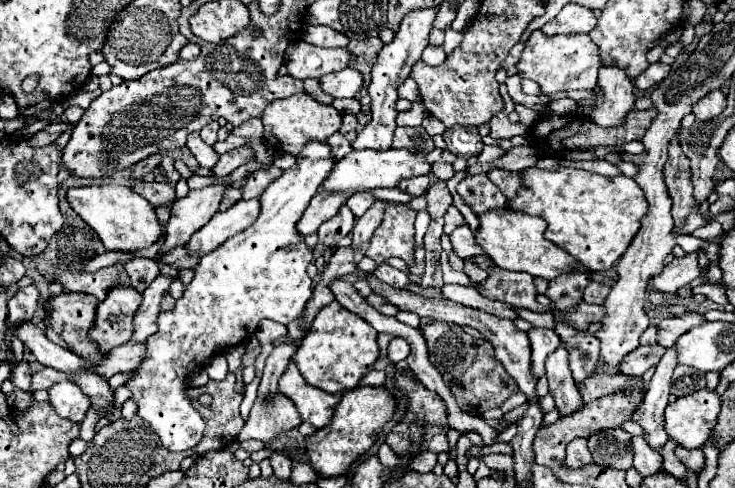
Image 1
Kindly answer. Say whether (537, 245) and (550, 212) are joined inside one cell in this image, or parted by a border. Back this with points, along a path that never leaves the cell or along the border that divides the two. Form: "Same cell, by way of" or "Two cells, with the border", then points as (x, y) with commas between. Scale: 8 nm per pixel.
Two cells, with the border (508, 207), (515, 212), (540, 216), (546, 222), (545, 238), (559, 246), (559, 248), (563, 248), (571, 256), (574, 256), (592, 273)

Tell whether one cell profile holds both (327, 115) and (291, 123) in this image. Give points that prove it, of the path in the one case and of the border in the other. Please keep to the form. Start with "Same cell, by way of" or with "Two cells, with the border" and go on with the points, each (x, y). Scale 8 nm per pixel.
Same cell, by way of (309, 119)

